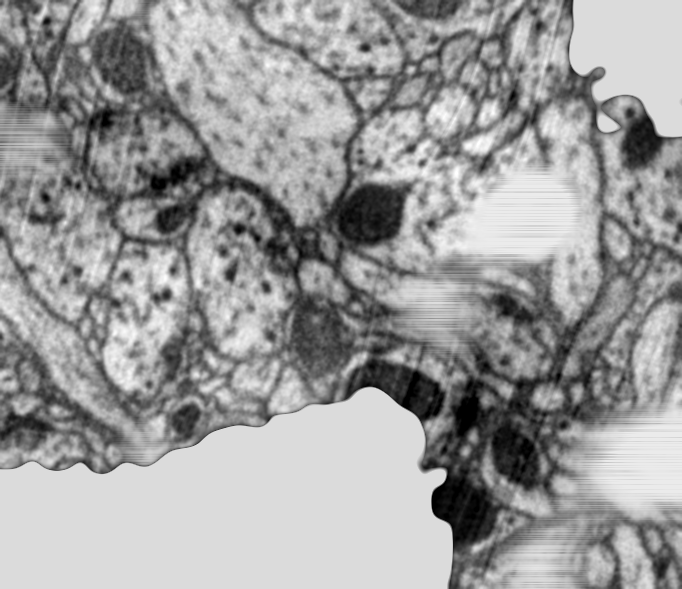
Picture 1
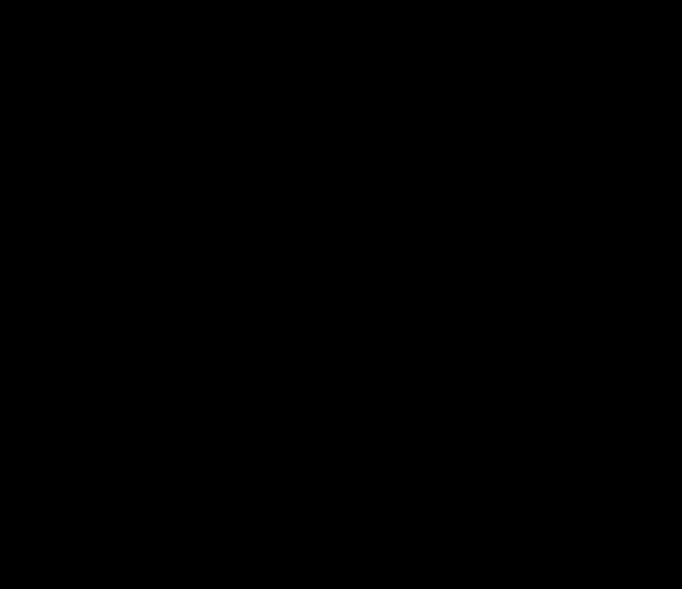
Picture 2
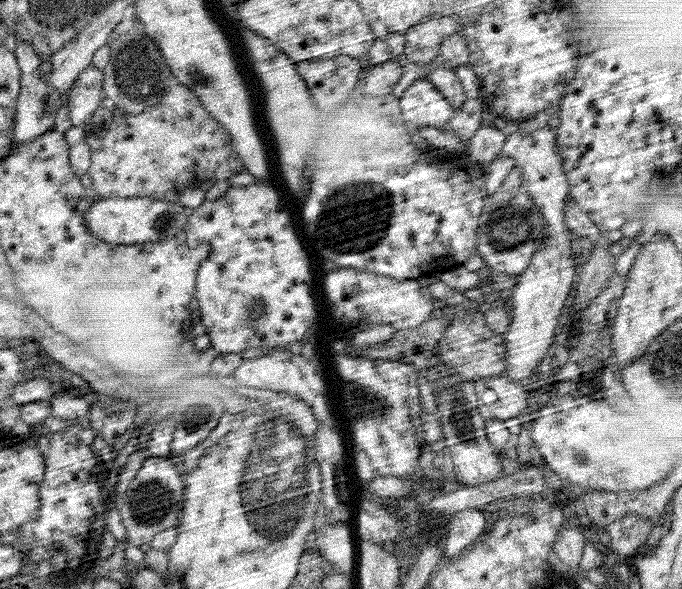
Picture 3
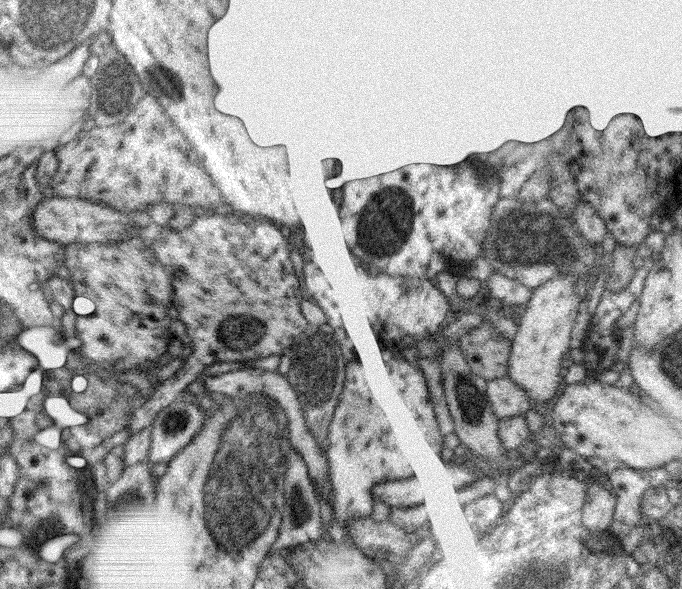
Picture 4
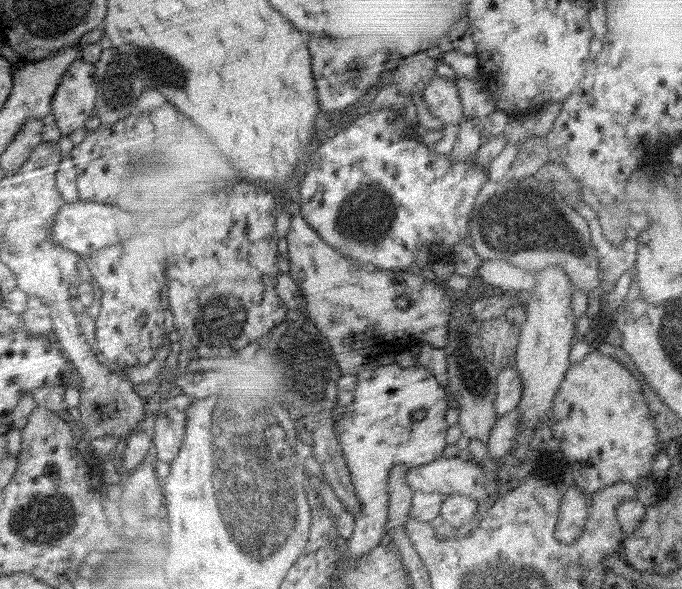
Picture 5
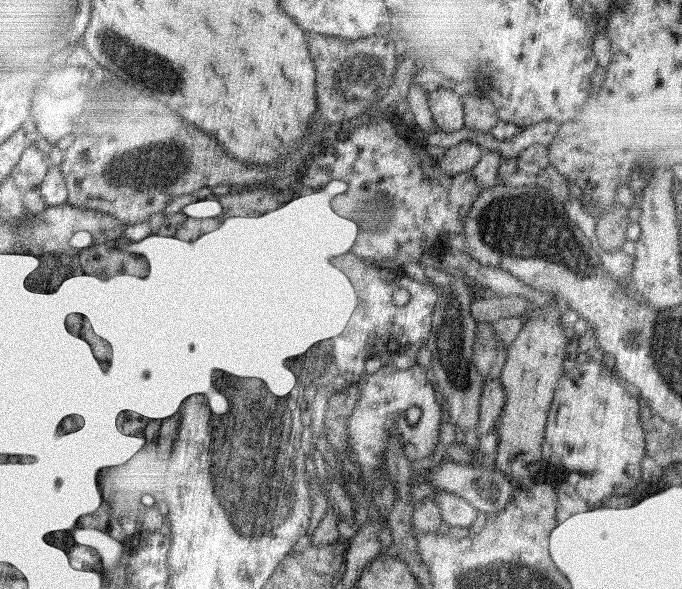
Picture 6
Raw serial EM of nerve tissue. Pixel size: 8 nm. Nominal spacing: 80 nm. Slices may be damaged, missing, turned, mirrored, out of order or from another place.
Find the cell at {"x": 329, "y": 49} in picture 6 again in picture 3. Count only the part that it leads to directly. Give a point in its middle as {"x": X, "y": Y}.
{"x": 331, "y": 80}

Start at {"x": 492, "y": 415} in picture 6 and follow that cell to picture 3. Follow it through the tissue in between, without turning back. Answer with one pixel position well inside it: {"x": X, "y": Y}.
{"x": 501, "y": 400}

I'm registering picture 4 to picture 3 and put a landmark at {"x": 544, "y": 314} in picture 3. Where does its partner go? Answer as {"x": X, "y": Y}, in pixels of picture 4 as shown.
{"x": 559, "y": 321}

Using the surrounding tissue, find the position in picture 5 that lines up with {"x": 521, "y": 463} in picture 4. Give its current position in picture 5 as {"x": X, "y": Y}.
{"x": 513, "y": 465}

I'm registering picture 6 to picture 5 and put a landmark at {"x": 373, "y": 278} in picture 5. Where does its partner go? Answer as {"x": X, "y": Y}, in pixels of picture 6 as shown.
{"x": 377, "y": 274}

